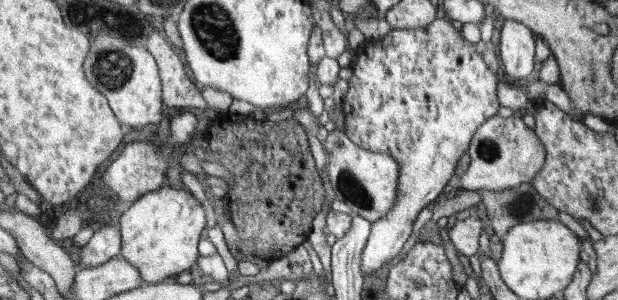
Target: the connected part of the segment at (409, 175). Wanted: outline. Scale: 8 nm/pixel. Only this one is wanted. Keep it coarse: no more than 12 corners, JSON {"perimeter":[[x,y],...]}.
{"perimeter":[[447,20],[365,40],[345,133],[401,165],[367,276],[401,252],[499,78]]}

